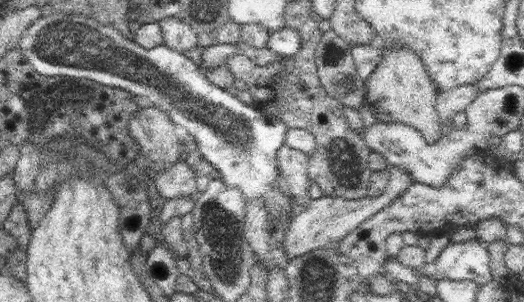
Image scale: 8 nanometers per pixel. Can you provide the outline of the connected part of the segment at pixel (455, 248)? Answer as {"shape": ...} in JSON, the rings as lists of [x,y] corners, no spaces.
{"shape":[[[449,242],[433,264],[423,264],[421,274],[427,278],[447,278],[449,282],[475,282],[485,286],[491,282],[489,252],[483,242]]]}

